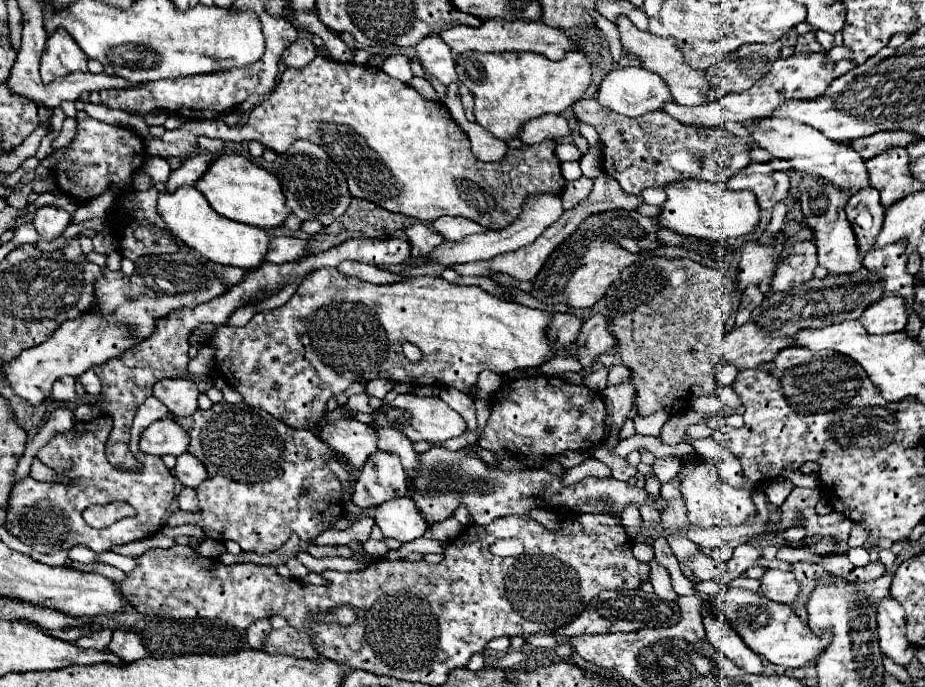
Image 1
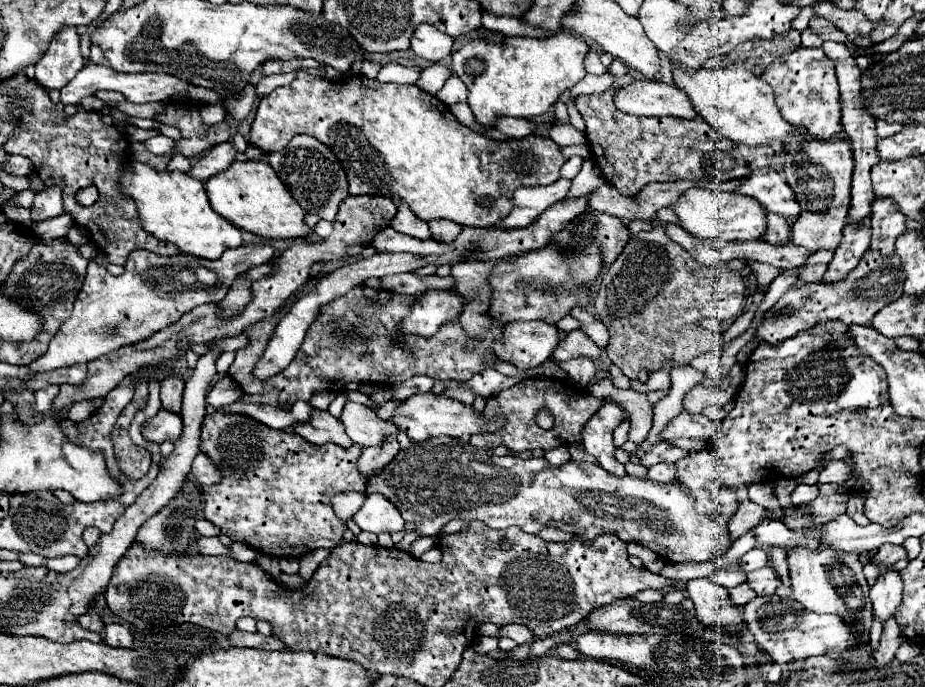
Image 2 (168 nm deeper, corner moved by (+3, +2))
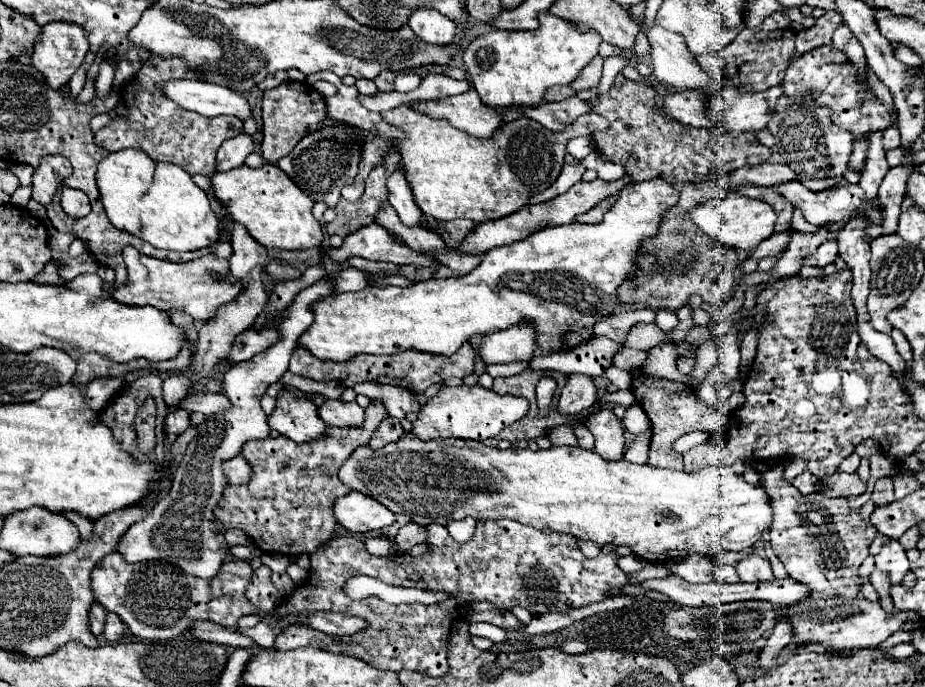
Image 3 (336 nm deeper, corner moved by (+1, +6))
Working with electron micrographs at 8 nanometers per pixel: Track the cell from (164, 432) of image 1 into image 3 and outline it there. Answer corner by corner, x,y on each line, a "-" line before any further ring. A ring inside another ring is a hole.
177,408
165,418
165,432
169,434
183,434
189,426
189,412

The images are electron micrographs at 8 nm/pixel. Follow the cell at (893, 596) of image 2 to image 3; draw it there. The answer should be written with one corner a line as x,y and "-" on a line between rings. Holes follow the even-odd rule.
885,540
881,552
875,556
875,566
889,574
891,584
899,584
909,572
909,560
899,540

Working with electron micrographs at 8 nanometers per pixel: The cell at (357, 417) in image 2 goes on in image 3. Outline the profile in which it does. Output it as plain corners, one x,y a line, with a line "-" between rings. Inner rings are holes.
325,400
319,408
319,416
327,426
361,426
365,420
365,412
357,402
343,402
343,400

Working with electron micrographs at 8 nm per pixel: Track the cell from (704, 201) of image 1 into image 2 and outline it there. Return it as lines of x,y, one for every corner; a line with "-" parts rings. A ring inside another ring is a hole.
707,188
685,190
685,194
681,194
681,202
673,204
673,210
687,232
709,240
757,240
767,228
763,206
755,198
741,196
737,192
711,192

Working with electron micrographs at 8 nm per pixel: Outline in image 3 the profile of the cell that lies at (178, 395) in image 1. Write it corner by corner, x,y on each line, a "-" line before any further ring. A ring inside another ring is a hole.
175,372
163,380
163,398
167,406
177,406
189,394
189,390
191,380
181,372

